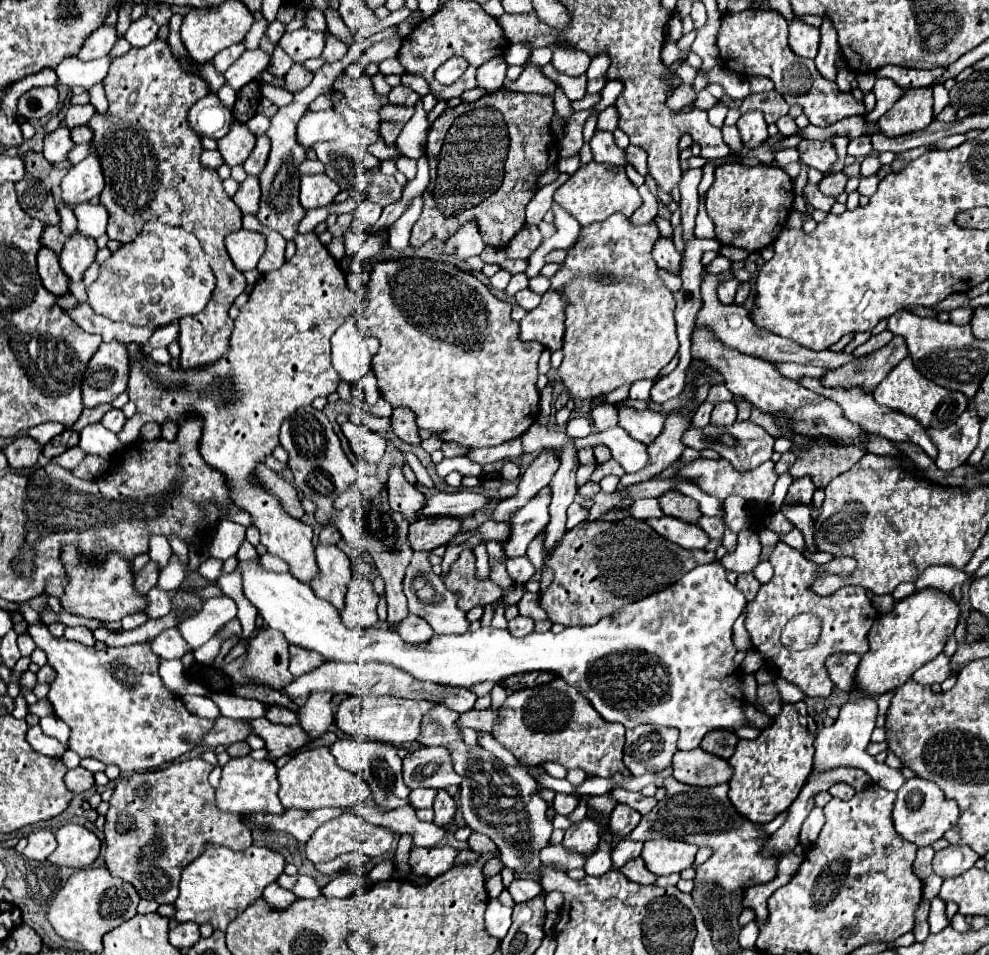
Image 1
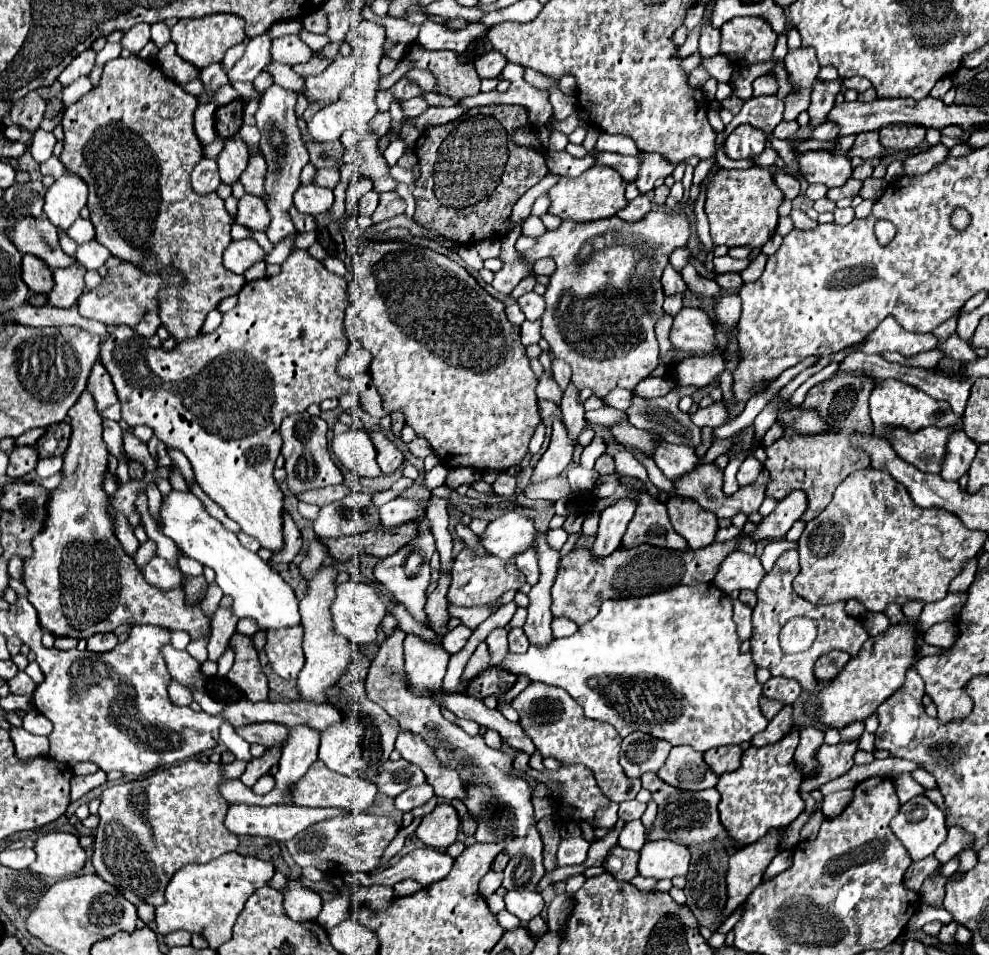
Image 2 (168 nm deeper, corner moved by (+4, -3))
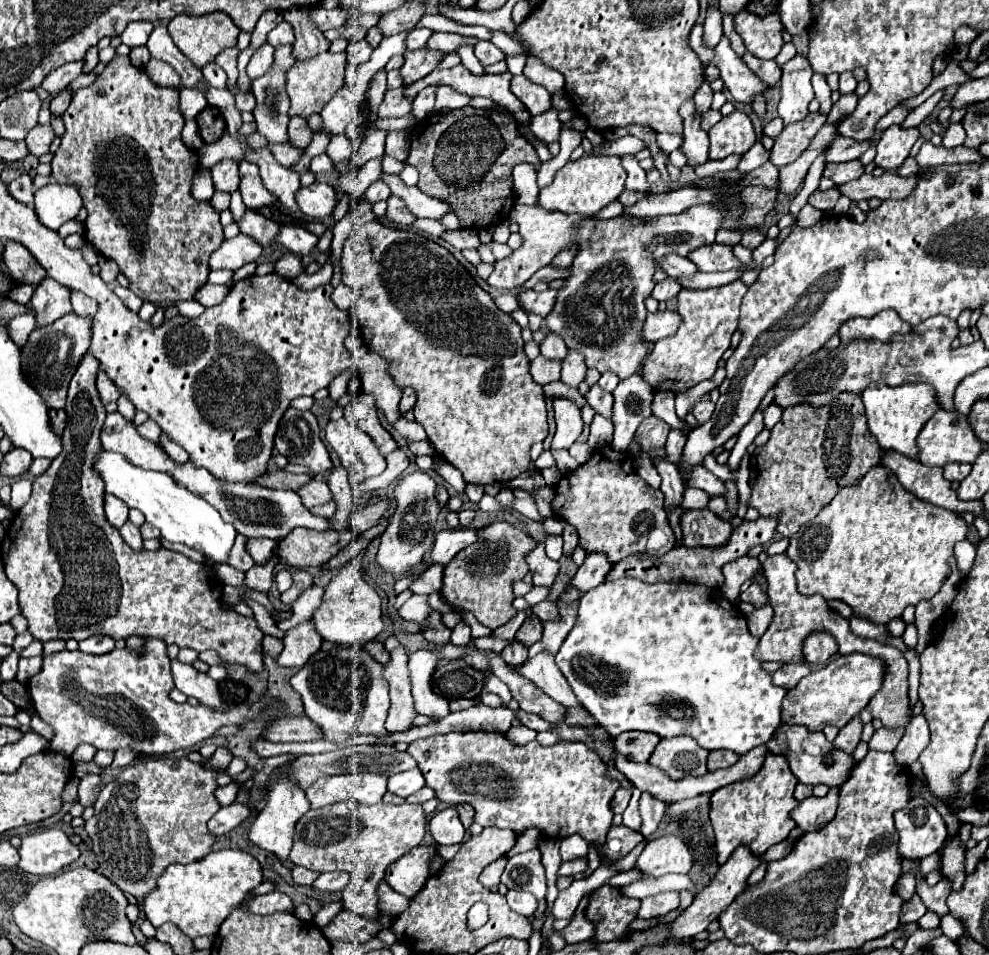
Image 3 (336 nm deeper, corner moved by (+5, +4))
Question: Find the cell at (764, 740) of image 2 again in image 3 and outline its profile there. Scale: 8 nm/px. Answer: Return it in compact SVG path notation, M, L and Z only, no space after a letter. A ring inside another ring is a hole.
M780 725L780 731L776 731L776 735L768 741L768 751L774 753L774 755L782 755L786 757L788 765L790 765L790 771L798 777L800 783L806 783L806 785L828 785L828 787L838 787L842 785L852 767L854 767L854 757L842 749L834 749L832 743L826 741L824 733L810 733L806 727L788 727L788 725ZM832 753L834 755L834 763L832 765L824 765L822 759Z

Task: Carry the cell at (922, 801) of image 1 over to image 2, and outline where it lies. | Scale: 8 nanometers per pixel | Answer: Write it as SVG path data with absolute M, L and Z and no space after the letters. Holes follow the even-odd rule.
M923 794L899 808L899 814L891 820L891 830L907 848L911 860L931 856L947 836L943 810Z

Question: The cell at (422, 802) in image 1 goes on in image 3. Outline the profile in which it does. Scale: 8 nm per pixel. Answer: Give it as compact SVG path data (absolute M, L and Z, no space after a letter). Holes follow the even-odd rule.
M408 769L404 773L396 773L388 779L388 791L392 791L394 795L406 799L408 795L416 793L418 789L424 787L424 775L420 773L420 769Z

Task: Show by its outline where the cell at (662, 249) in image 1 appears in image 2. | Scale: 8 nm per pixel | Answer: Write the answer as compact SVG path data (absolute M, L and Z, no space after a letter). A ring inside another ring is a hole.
M667 264L665 270L663 270L663 276L661 276L661 284L663 284L663 290L665 294L675 294L675 292L685 292L687 290L687 284L683 282L681 274L671 266Z

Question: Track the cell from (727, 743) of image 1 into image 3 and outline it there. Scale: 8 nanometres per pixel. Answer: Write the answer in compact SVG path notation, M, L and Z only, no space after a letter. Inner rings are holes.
M712 751L708 755L708 771L732 767L736 763L738 755L732 755L732 751Z

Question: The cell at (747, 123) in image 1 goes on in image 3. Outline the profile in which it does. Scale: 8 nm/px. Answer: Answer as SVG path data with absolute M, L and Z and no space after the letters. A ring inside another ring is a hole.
M734 111L722 117L710 131L708 159L726 159L728 155L742 155L756 143L752 121L746 113Z

